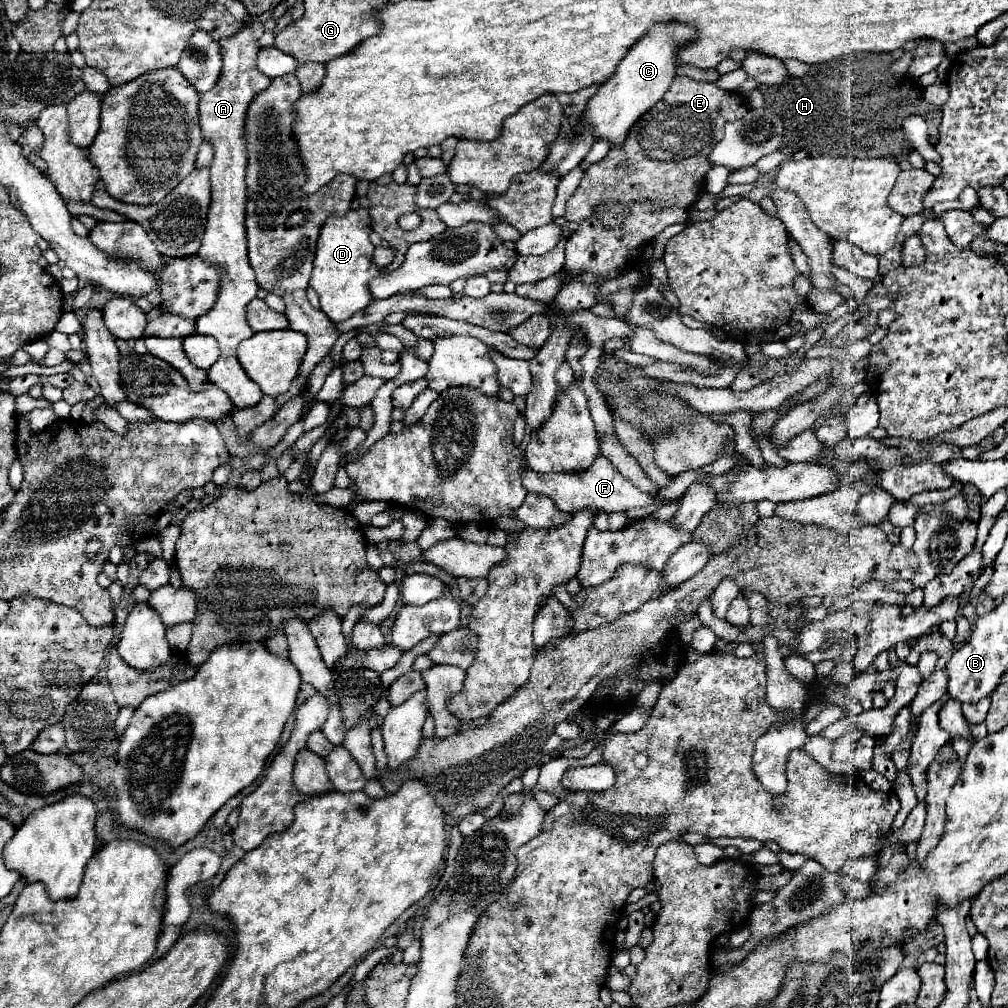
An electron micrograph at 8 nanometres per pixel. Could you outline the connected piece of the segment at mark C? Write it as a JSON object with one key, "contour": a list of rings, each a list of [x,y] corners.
{"contour":[[[659,23],[651,27],[649,33],[629,49],[625,59],[619,63],[615,75],[605,81],[587,101],[583,123],[585,127],[591,127],[597,141],[609,141],[611,147],[625,145],[629,129],[635,125],[635,121],[645,111],[649,111],[669,89],[677,69],[677,47],[683,47],[689,39],[693,39],[693,33],[693,27],[681,23]]]}

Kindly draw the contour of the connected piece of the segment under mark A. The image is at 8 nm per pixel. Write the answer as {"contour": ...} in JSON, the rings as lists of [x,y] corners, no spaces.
{"contour":[[[245,27],[245,31],[239,31],[237,35],[223,39],[221,45],[223,45],[221,47],[221,55],[223,55],[221,77],[209,93],[201,95],[201,101],[199,101],[199,125],[203,129],[203,135],[211,141],[215,149],[215,157],[211,163],[211,207],[209,207],[209,217],[207,217],[207,229],[205,229],[203,243],[197,255],[201,255],[209,263],[225,265],[225,279],[221,285],[217,303],[213,305],[213,309],[201,315],[195,325],[197,325],[197,333],[215,337],[221,349],[219,359],[209,369],[209,381],[215,383],[219,389],[223,389],[237,409],[245,409],[245,407],[257,405],[263,395],[261,395],[261,389],[245,375],[235,355],[237,345],[243,339],[249,339],[255,335],[245,319],[245,309],[257,297],[257,291],[259,291],[259,287],[255,287],[255,273],[247,257],[247,233],[245,233],[247,151],[245,151],[243,125],[245,125],[245,111],[253,95],[269,87],[271,79],[267,75],[261,75],[261,71],[257,71],[255,59],[259,53],[259,45],[253,39],[251,27]]]}

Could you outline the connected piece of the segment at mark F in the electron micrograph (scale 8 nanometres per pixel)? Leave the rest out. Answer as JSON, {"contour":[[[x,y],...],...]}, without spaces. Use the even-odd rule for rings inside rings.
{"contour":[[[599,455],[595,459],[593,467],[589,467],[589,471],[585,475],[537,475],[537,473],[525,469],[523,483],[529,493],[549,495],[557,503],[557,507],[561,507],[561,511],[569,511],[569,513],[579,511],[579,509],[597,509],[597,511],[605,511],[605,513],[625,513],[627,509],[633,509],[633,507],[645,507],[645,505],[659,503],[657,493],[645,493],[639,487],[635,487],[603,455]]]}

